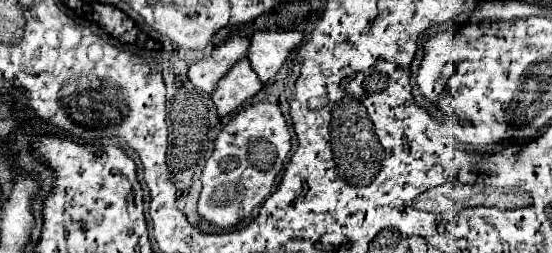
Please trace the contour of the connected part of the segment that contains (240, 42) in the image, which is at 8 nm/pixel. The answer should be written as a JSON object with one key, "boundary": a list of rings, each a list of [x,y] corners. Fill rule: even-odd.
{"boundary":[[[232,37],[224,45],[218,45],[214,53],[208,59],[202,59],[188,69],[190,81],[204,89],[206,93],[212,93],[218,87],[218,81],[242,59],[248,57],[250,41],[246,37]]]}

